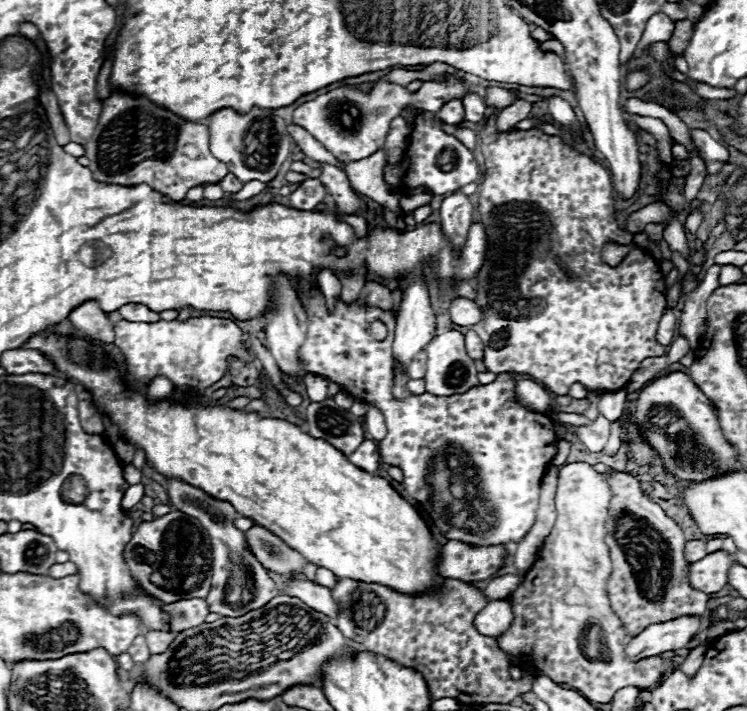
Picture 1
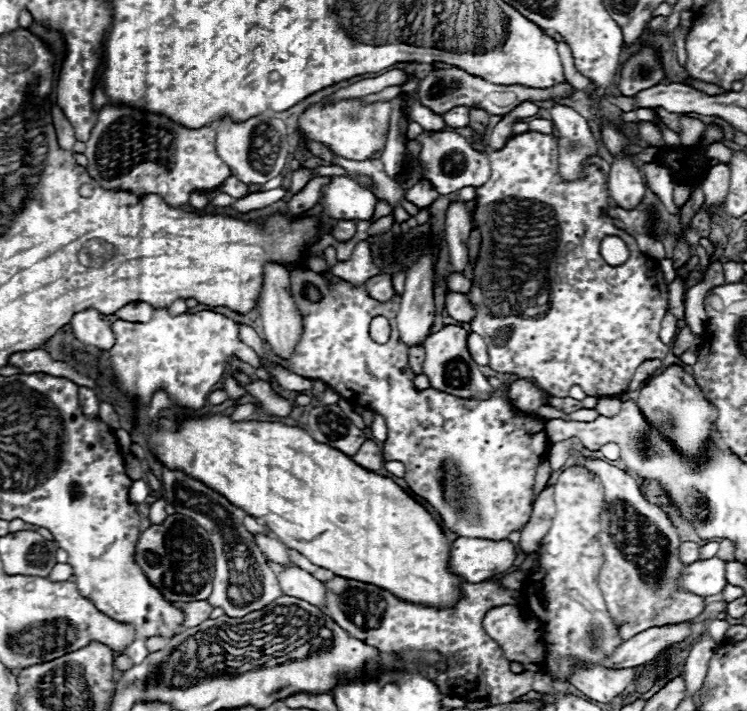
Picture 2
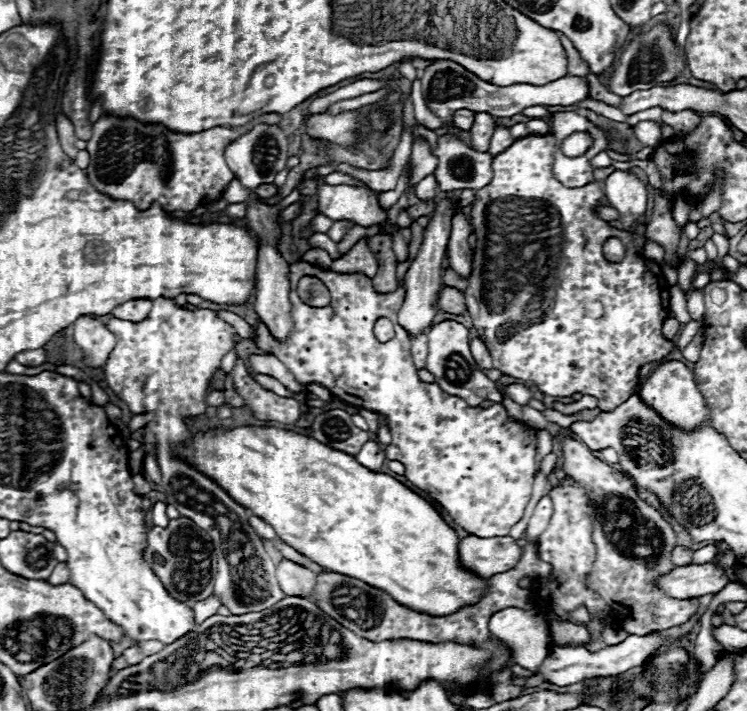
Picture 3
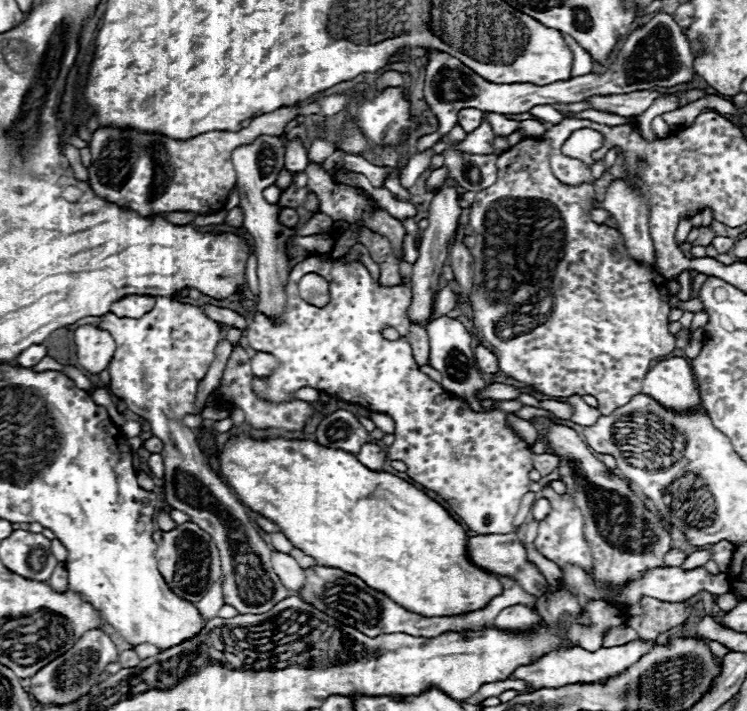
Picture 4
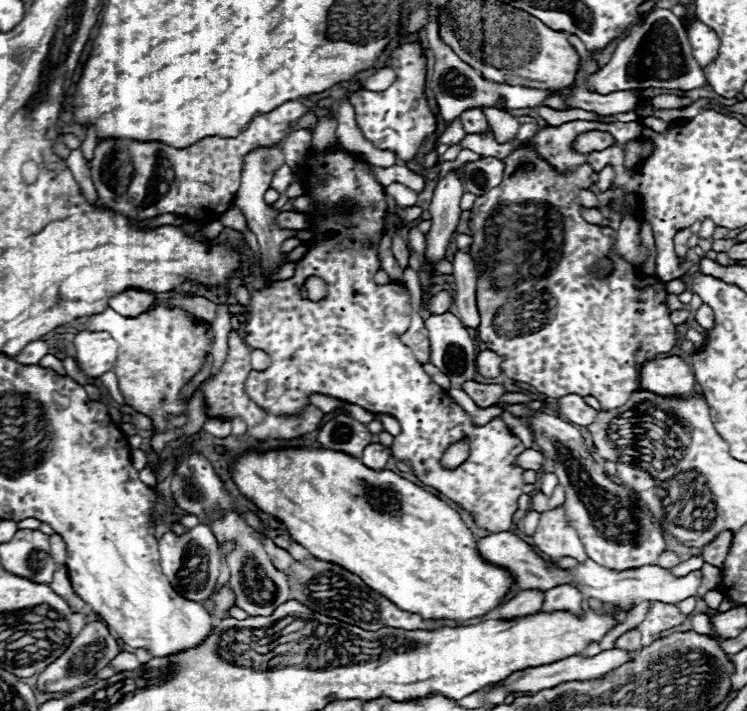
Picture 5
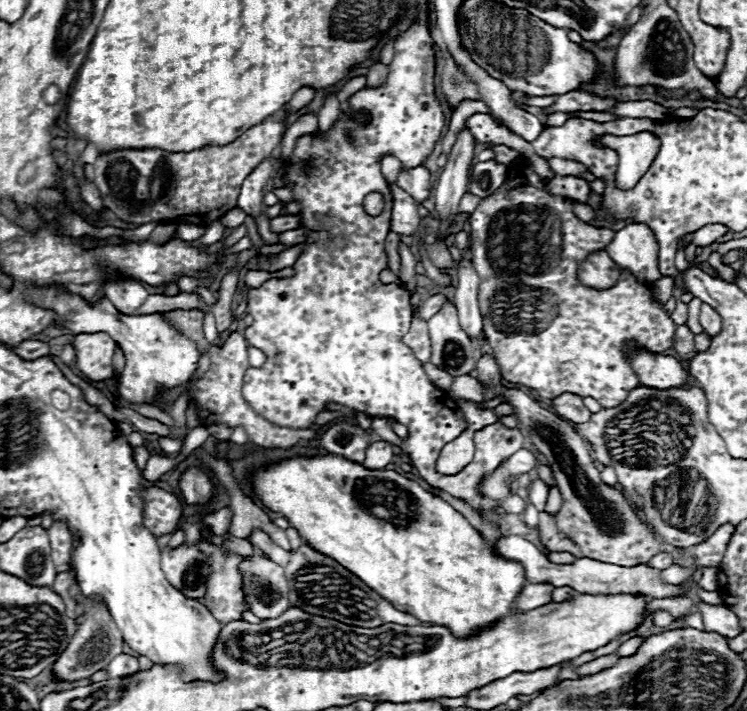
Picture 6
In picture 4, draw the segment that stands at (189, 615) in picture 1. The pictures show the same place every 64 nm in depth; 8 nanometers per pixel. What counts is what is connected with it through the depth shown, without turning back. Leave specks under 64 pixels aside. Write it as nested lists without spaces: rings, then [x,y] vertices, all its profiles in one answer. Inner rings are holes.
[[[220,576],[220,580],[214,582],[214,586],[210,588],[210,592],[196,604],[196,608],[200,610],[200,614],[202,614],[204,618],[214,618],[214,616],[218,616],[218,610],[220,610],[222,604],[224,604],[224,600],[222,600],[222,580],[224,580],[224,576]]]

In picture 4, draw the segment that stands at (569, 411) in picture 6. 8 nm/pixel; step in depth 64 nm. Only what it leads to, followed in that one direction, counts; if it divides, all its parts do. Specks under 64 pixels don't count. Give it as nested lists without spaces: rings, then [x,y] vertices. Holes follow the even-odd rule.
[[[568,396],[566,402],[574,408],[574,414],[572,414],[570,420],[576,422],[576,424],[580,424],[580,426],[590,426],[590,424],[594,424],[600,418],[598,408],[588,406],[580,396]]]

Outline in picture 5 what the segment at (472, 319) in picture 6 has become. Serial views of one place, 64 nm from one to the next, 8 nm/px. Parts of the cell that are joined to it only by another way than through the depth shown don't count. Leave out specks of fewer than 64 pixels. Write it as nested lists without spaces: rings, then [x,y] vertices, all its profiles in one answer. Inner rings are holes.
[[[456,252],[454,260],[454,278],[456,278],[456,292],[454,292],[454,306],[458,312],[458,318],[466,328],[478,328],[480,314],[476,306],[476,266],[470,254]]]

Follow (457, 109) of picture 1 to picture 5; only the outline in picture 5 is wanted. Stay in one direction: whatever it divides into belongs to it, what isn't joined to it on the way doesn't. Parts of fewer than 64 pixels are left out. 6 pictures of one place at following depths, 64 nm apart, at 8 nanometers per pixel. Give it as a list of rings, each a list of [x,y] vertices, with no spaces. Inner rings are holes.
[[[472,108],[472,110],[462,112],[462,126],[464,126],[466,134],[474,134],[474,132],[490,132],[490,134],[494,134],[480,108]]]

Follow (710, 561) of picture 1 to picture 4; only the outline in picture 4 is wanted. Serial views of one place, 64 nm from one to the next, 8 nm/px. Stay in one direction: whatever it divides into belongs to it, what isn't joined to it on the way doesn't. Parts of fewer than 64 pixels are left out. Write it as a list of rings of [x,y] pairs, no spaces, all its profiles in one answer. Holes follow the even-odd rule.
[[[654,568],[650,572],[646,572],[644,576],[640,576],[638,580],[630,582],[628,586],[622,588],[622,592],[612,592],[608,586],[602,586],[602,596],[606,602],[610,604],[640,604],[642,596],[654,596],[658,600],[666,600],[666,602],[684,602],[692,596],[696,596],[702,590],[708,590],[710,594],[726,594],[728,588],[728,576],[726,574],[718,574],[718,576],[710,576],[704,568],[694,568],[694,570],[680,570],[680,568]]]

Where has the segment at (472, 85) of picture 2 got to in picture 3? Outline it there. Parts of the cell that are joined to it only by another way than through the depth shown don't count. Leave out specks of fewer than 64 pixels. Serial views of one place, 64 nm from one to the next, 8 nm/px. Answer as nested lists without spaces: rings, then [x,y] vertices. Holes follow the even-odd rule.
[[[434,60],[434,70],[426,72],[426,76],[432,78],[432,84],[428,84],[428,106],[442,120],[444,128],[452,128],[452,116],[460,108],[468,108],[474,112],[488,112],[496,118],[504,118],[520,114],[528,106],[572,106],[576,102],[582,102],[590,94],[588,82],[580,76],[564,76],[544,86],[534,84],[496,86],[480,80],[478,76],[474,76],[472,72],[468,72],[466,68],[462,68],[452,60]]]

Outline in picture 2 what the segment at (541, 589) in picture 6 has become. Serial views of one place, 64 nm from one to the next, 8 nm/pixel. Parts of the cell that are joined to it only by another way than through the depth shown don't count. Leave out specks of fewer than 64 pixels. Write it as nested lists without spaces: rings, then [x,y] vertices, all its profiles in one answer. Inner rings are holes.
[[[498,606],[498,608],[492,608],[484,622],[482,622],[486,634],[490,638],[494,638],[500,648],[504,650],[506,658],[510,662],[518,662],[524,666],[524,670],[530,670],[530,672],[538,672],[540,670],[540,664],[544,659],[544,646],[542,643],[542,632],[540,632],[539,622],[531,618],[530,615],[516,606]]]

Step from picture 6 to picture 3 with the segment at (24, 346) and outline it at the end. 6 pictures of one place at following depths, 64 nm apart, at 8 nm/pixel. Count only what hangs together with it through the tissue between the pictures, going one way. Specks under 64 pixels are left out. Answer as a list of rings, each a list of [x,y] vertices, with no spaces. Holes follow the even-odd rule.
[[[36,348],[36,350],[26,350],[26,352],[20,352],[14,356],[16,362],[24,364],[24,366],[40,366],[46,362],[46,350],[44,348]]]

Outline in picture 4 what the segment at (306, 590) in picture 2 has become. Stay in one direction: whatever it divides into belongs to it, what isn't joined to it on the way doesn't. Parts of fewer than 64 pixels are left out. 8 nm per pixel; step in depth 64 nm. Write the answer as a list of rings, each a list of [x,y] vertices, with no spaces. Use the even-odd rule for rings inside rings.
[[[272,552],[272,564],[282,578],[282,584],[288,590],[300,590],[304,586],[304,570],[298,566],[298,562],[290,554],[280,554]]]

